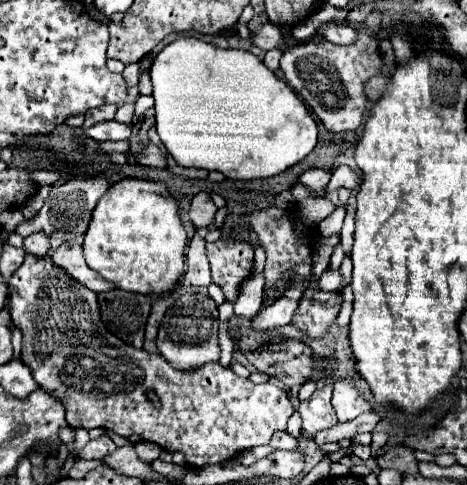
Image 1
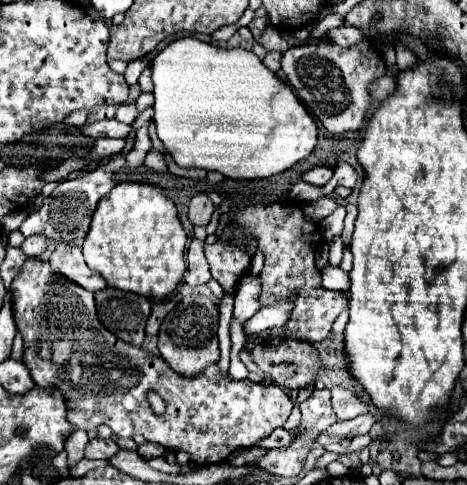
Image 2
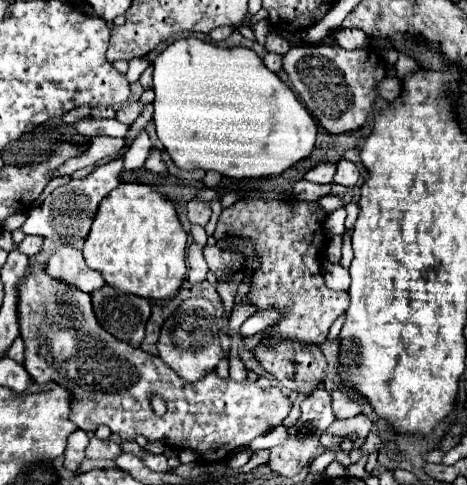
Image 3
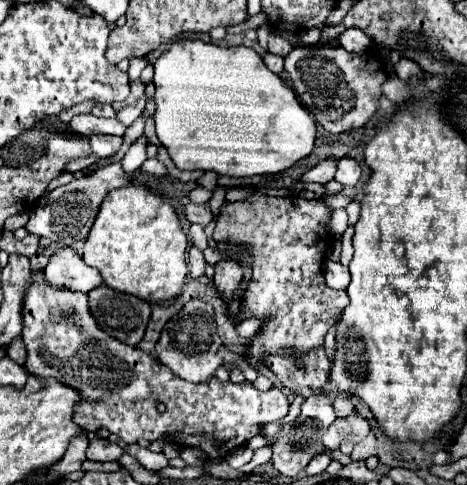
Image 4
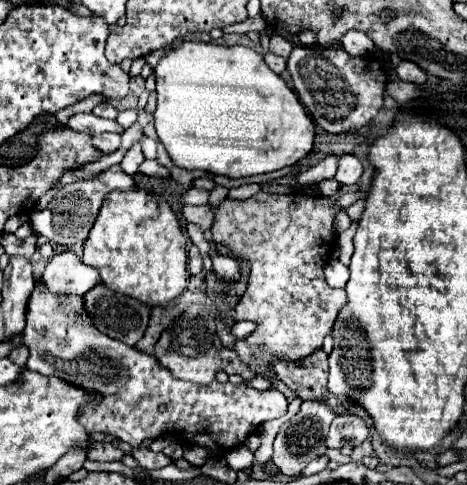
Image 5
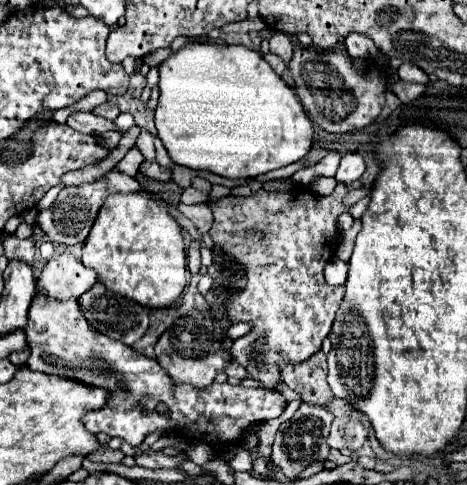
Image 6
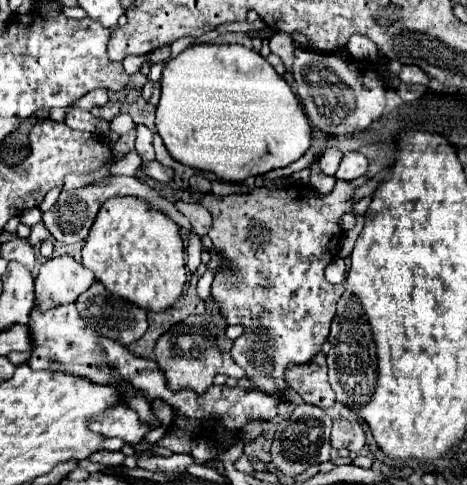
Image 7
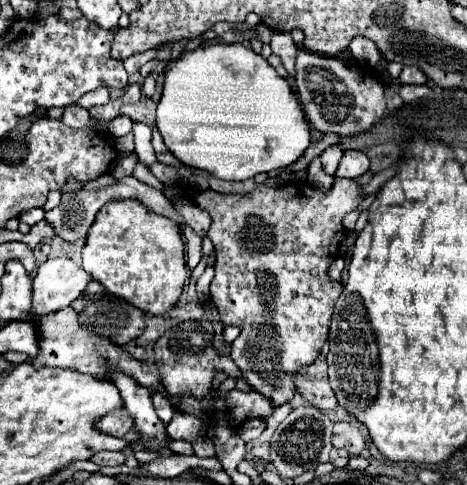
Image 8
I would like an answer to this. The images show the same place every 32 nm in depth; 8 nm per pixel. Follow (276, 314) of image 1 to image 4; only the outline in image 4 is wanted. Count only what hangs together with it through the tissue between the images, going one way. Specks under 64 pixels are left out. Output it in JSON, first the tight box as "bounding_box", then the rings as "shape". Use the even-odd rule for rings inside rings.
{"bounding_box":[236,320,258,338],"shape":[[[242,320],[238,326],[236,326],[236,334],[240,336],[240,338],[252,338],[252,334],[256,334],[256,330],[258,330],[258,320]]]}

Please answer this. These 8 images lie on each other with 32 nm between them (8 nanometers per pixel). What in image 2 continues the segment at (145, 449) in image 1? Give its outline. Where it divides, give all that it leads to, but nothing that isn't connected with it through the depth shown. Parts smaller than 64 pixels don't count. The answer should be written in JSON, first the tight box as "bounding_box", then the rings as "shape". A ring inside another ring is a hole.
{"bounding_box":[138,442,164,458],"shape":[[[146,442],[142,446],[138,446],[138,454],[142,458],[152,458],[152,456],[162,456],[164,454],[164,446],[156,444],[156,442]]]}

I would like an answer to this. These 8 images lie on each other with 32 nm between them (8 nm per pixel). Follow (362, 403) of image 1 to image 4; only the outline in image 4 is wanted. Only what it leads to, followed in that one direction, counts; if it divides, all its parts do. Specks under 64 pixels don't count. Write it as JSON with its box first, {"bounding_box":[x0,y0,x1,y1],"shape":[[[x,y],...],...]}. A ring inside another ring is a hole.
{"bounding_box":[334,394,354,416],"shape":[[[338,394],[336,402],[334,402],[334,410],[336,410],[336,416],[350,416],[350,414],[354,414],[354,404],[348,402],[346,396]]]}

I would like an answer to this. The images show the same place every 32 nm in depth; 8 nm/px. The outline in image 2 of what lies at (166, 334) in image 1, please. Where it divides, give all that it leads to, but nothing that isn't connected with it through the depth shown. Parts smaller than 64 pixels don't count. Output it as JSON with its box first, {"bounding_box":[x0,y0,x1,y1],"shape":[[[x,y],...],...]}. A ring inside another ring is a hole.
{"bounding_box":[158,296,220,378],"shape":[[[186,296],[180,300],[180,304],[170,312],[158,334],[158,350],[160,356],[172,366],[174,372],[186,378],[196,378],[202,374],[210,364],[216,364],[220,360],[220,348],[218,348],[218,308],[216,304],[206,296]]]}

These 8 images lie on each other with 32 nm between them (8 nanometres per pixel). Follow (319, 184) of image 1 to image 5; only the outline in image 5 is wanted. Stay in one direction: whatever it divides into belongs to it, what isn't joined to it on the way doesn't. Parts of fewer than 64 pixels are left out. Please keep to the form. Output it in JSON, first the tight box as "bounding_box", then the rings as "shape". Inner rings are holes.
{"bounding_box":[298,154,338,186],"shape":[[[328,154],[324,160],[320,160],[316,166],[304,170],[304,172],[298,172],[298,184],[300,186],[310,186],[310,184],[316,184],[324,178],[334,178],[336,174],[336,168],[338,168],[338,156],[336,154]]]}

